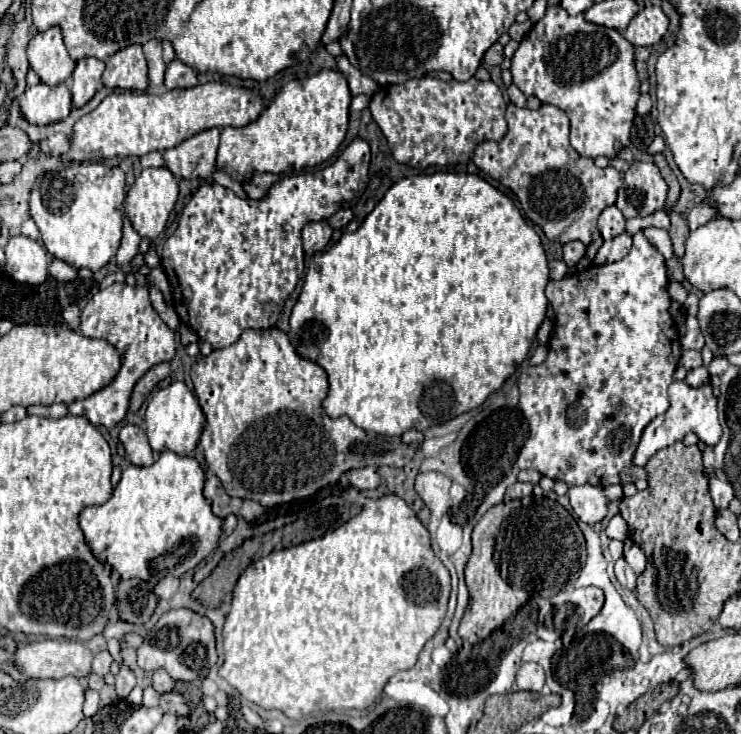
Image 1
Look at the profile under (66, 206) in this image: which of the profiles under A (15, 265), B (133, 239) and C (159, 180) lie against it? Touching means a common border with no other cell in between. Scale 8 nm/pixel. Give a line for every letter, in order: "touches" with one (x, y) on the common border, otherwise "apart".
A: touches (44, 246)
B: touches (121, 237)
C: touches (123, 203)

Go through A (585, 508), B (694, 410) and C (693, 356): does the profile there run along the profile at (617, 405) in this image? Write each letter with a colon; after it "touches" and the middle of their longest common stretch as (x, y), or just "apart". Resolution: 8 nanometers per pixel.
A: touches (587, 483)
B: touches (651, 421)
C: touches (680, 356)

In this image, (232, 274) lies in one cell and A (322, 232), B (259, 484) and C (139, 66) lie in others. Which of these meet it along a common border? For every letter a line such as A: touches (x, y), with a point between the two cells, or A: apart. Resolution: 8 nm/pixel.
A: touches (301, 233)
B: touches (241, 333)
C: apart

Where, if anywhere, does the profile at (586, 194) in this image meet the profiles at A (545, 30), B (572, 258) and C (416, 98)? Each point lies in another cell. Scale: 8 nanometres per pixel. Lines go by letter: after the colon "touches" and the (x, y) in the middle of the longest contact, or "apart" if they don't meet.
A: touches (569, 130)
B: touches (575, 240)
C: touches (494, 139)

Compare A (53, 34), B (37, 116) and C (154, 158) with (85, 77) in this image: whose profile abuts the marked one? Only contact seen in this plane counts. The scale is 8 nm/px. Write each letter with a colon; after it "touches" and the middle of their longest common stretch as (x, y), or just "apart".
A: touches (72, 71)
B: touches (70, 94)
C: apart

